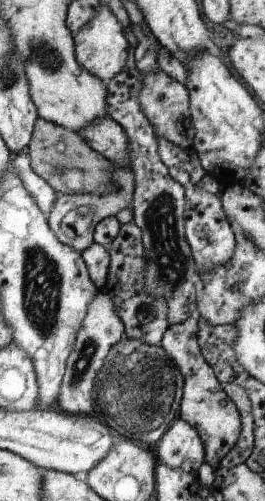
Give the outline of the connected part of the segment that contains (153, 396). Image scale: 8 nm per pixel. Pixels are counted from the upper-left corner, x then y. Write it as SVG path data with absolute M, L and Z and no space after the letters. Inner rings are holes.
M124 335L118 344L113 345L102 369L98 370L94 393L102 415L108 415L108 428L113 427L124 439L149 447L160 441L179 419L183 377L175 361L160 345L149 346Z

